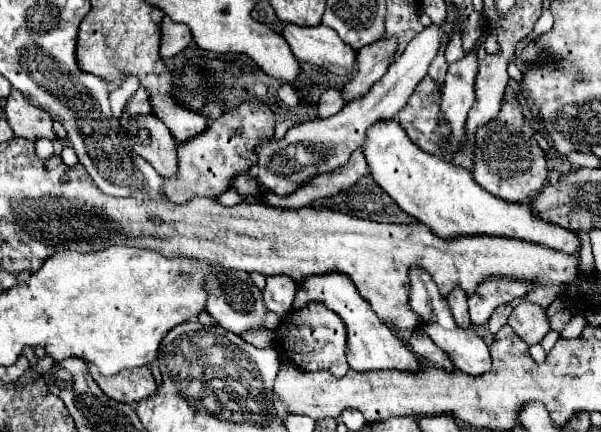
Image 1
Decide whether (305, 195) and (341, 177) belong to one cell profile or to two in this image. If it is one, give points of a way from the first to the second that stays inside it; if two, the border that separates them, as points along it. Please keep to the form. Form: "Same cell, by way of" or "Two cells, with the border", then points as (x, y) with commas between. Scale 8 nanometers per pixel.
Same cell, by way of (325, 190)

